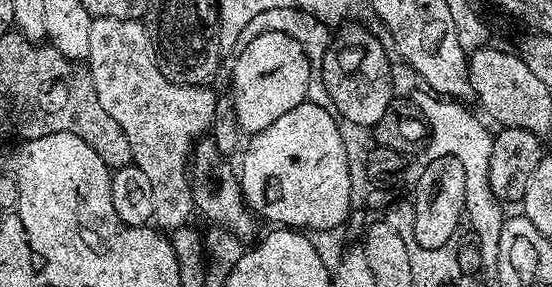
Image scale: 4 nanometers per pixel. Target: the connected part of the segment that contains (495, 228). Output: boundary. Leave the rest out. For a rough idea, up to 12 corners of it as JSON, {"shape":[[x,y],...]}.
{"shape":[[429,90],[428,121],[431,157],[459,159],[465,219],[483,265],[498,258],[503,205],[488,186],[491,129],[465,103]]}

